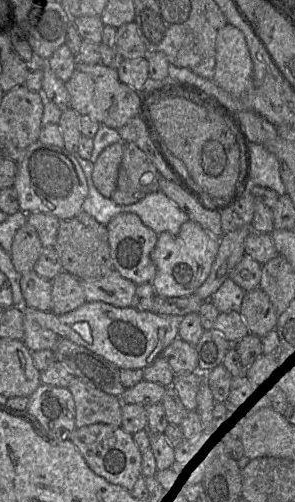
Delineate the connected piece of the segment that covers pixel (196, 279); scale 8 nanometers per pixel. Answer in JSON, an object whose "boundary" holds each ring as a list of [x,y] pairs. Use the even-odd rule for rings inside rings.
{"boundary":[[[188,220],[178,232],[158,234],[151,252],[155,265],[152,286],[155,294],[165,297],[184,297],[196,293],[208,277],[219,248],[219,238],[204,230],[198,223]]]}

